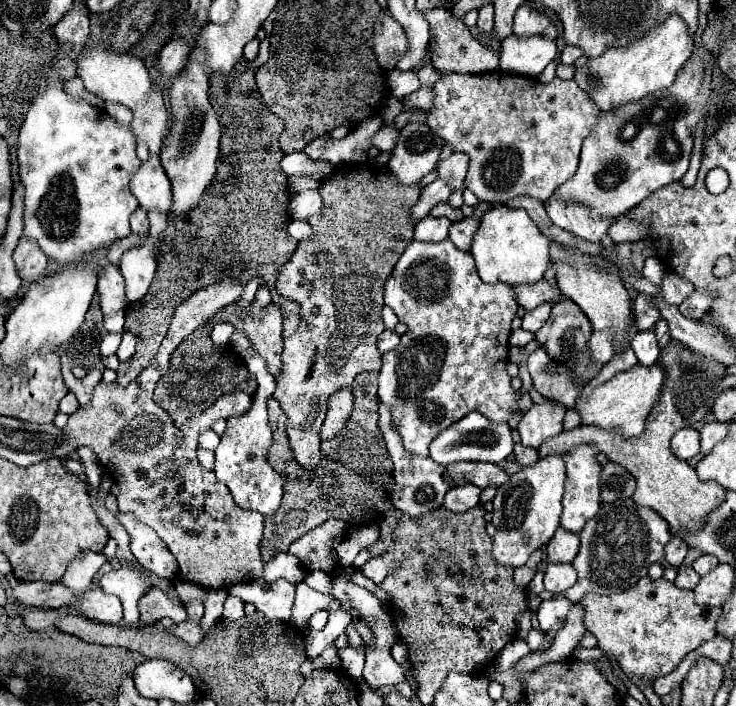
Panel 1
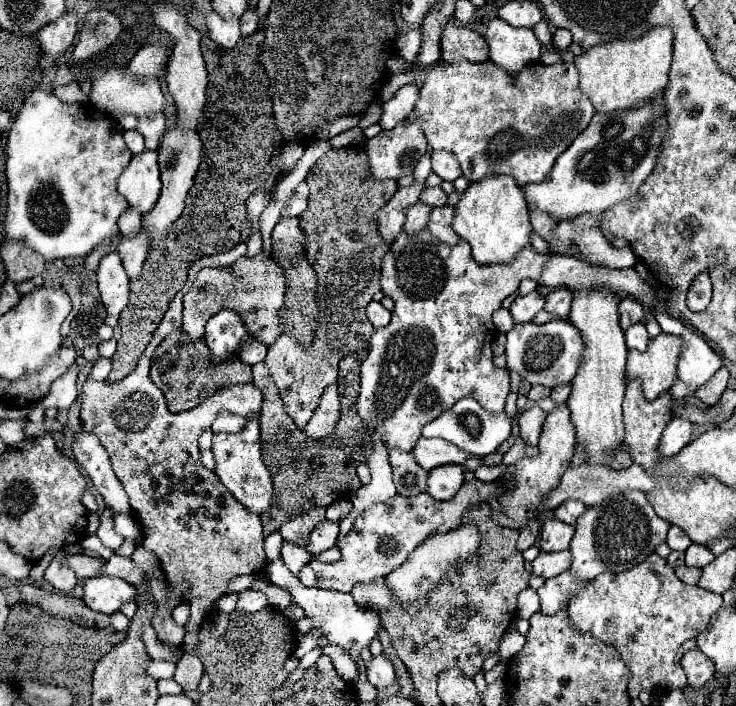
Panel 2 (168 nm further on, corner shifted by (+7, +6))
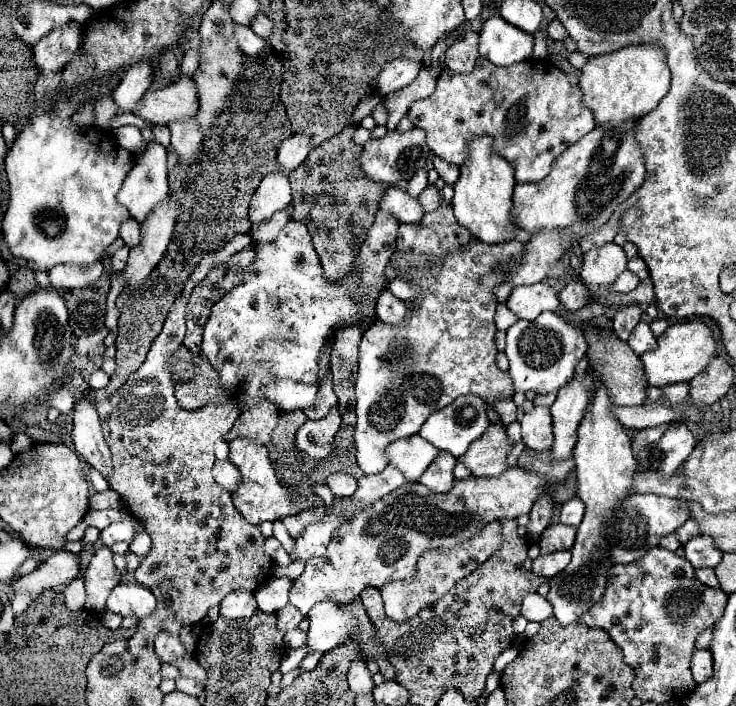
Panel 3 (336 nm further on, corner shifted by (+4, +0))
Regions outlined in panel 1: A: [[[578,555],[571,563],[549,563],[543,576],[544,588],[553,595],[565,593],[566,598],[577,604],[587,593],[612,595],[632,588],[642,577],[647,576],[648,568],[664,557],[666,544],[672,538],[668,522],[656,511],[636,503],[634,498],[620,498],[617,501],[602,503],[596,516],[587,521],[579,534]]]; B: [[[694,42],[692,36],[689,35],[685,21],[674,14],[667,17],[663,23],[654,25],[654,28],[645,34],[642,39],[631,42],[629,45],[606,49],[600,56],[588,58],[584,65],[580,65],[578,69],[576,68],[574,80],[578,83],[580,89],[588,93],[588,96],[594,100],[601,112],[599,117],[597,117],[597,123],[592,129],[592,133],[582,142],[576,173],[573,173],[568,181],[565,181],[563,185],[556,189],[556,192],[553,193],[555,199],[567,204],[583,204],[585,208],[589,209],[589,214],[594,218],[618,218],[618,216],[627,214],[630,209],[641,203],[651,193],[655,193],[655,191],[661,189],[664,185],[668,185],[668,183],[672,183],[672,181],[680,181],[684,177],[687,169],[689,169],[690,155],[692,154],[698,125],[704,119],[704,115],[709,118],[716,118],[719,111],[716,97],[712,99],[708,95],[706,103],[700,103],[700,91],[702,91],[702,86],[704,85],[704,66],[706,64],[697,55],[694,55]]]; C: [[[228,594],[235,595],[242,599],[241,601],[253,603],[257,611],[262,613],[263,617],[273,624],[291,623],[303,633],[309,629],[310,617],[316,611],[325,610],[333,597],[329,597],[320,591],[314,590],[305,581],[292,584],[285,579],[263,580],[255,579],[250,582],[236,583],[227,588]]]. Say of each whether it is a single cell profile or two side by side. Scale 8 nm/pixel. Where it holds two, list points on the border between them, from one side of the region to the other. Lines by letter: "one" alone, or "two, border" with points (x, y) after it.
A: two, border (572, 564), (576, 571), (576, 579), (563, 592)
B: two, border (693, 55), (679, 69), (668, 87), (615, 109), (601, 111)
C: two, border (295, 584), (294, 599), (289, 617), (290, 622)

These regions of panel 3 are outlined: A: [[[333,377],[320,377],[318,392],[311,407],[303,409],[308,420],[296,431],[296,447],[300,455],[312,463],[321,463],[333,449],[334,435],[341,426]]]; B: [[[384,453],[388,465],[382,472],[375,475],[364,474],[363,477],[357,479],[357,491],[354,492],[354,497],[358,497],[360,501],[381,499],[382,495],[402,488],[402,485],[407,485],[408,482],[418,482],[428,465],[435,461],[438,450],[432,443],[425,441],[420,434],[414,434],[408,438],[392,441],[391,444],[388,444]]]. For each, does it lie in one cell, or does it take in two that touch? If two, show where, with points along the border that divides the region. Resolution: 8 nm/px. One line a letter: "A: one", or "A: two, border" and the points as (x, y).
A: two, border (336, 406), (321, 418), (308, 420)
B: two, border (388, 465), (395, 466), (408, 481)

